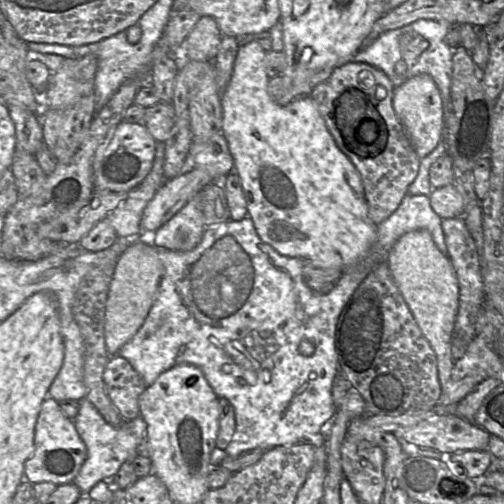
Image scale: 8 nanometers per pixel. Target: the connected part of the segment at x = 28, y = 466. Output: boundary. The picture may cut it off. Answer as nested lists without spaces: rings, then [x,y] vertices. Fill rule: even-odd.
[[[47,397],[39,412],[35,426],[34,450],[24,466],[24,478],[32,484],[52,482],[71,484],[87,458],[87,448],[72,419],[59,406],[59,401]]]

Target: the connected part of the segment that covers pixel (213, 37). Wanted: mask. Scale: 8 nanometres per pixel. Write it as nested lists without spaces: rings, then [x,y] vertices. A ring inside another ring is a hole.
[[[200,16],[185,41],[176,50],[175,55],[187,55],[195,61],[214,60],[222,39],[216,20],[210,16]]]

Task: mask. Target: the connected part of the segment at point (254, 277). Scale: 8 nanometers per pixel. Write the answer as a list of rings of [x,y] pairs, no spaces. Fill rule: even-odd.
[[[249,216],[240,220],[227,220],[223,223],[206,227],[200,243],[192,250],[185,252],[157,249],[164,266],[155,301],[145,322],[117,355],[127,359],[135,370],[143,377],[147,386],[170,368],[190,364],[198,367],[218,397],[230,401],[235,411],[236,430],[232,441],[225,450],[227,456],[236,457],[256,448],[269,449],[276,446],[291,446],[300,442],[312,441],[317,447],[325,446],[321,433],[327,429],[337,413],[332,397],[332,387],[339,372],[339,362],[336,350],[336,328],[339,316],[354,287],[334,287],[327,294],[319,294],[306,286],[302,279],[302,268],[305,261],[280,255],[271,246],[264,243],[258,236]]]

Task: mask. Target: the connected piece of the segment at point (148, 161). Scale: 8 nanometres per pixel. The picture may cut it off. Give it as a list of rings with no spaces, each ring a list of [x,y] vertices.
[[[121,122],[117,125],[111,141],[96,149],[92,162],[95,189],[113,192],[133,190],[151,171],[155,152],[156,140],[144,124]]]

